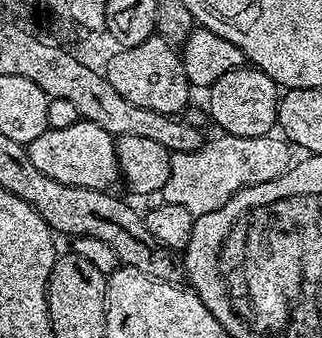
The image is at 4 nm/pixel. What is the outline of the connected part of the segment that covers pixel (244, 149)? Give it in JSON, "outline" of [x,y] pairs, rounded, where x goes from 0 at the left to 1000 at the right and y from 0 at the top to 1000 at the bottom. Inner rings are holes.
{"outline":[[[680,396],[671,405],[671,414],[646,411],[596,450],[531,453],[525,527],[500,571],[503,589],[516,601],[537,609],[575,609],[575,621],[587,621],[609,642],[624,633],[649,633],[649,621],[674,621],[686,609],[699,609],[699,598],[711,598],[711,586],[724,586],[724,574],[736,574],[752,556],[798,550],[811,538],[848,538],[848,527],[873,527],[873,515],[885,515],[904,500],[907,429],[863,399],[832,396],[798,408],[748,408],[745,402]]]}

